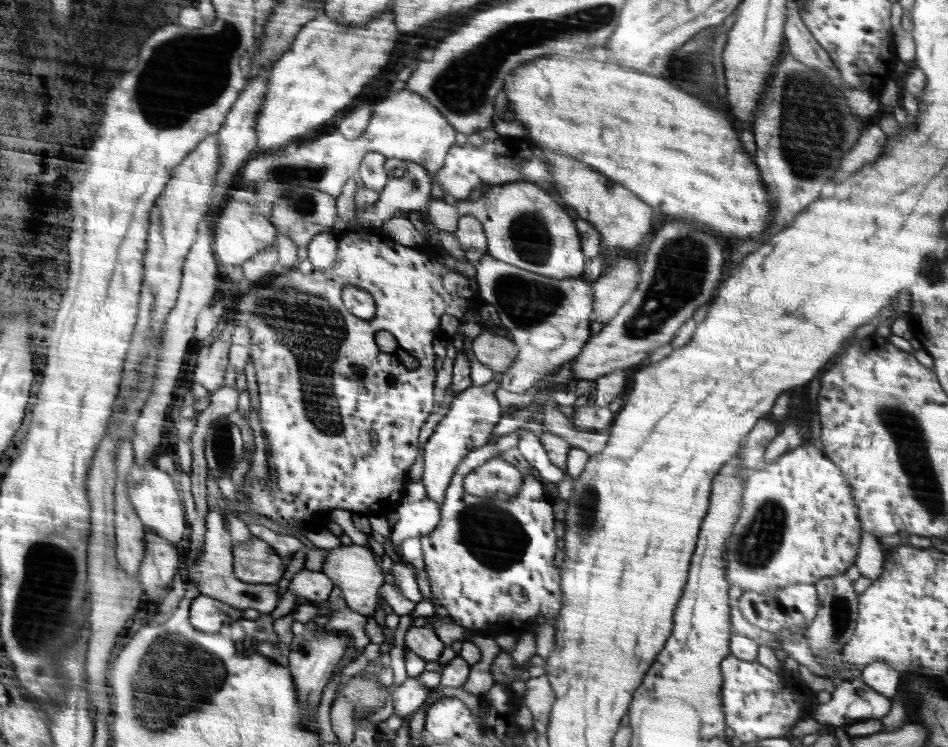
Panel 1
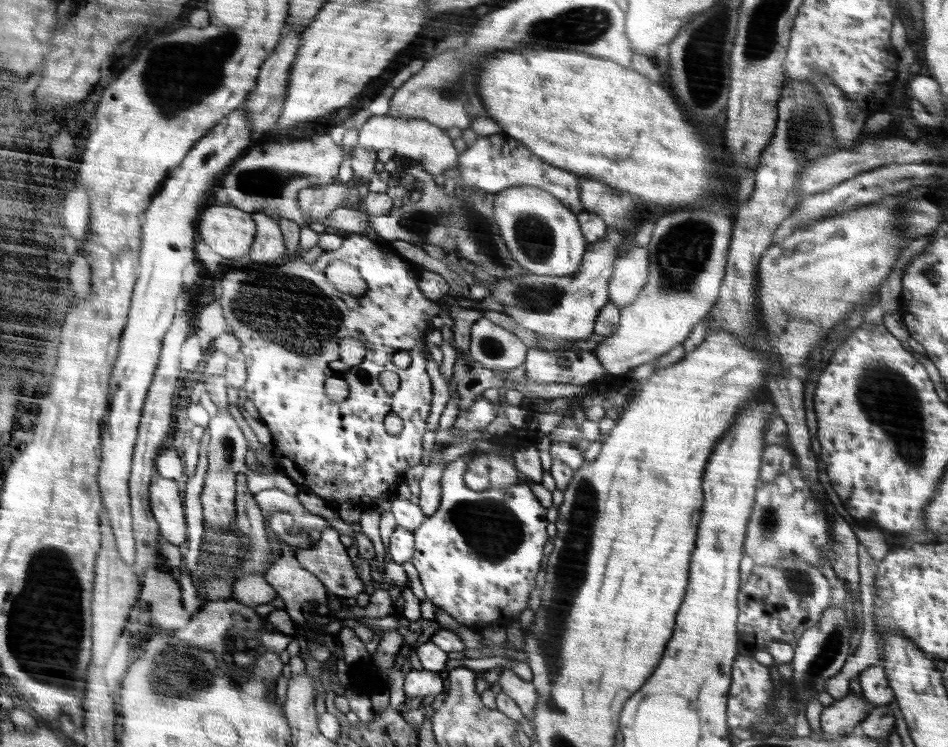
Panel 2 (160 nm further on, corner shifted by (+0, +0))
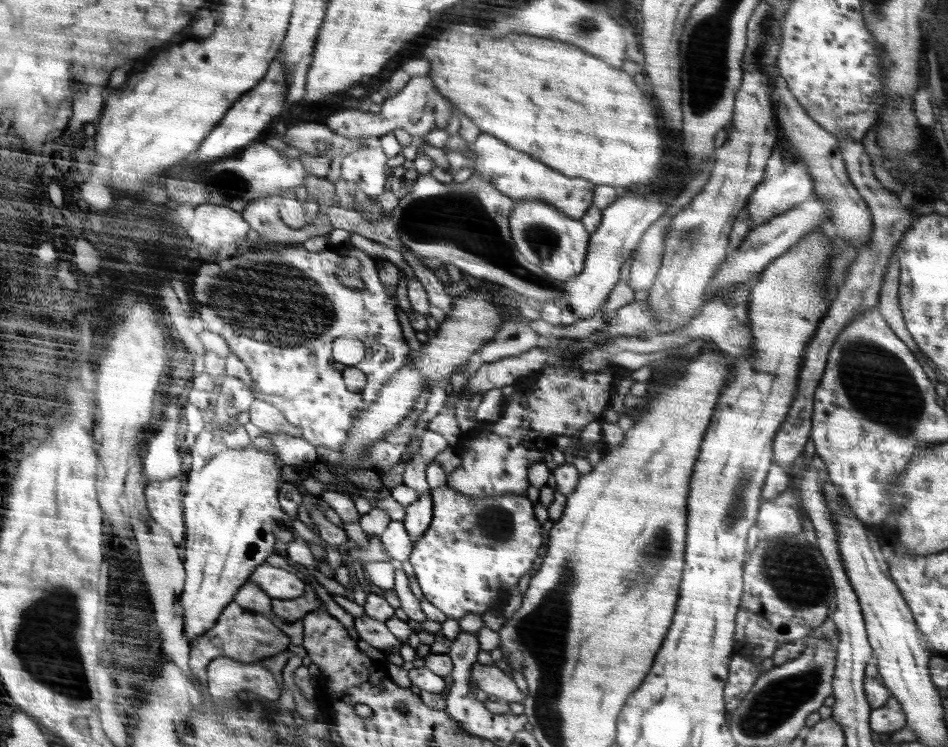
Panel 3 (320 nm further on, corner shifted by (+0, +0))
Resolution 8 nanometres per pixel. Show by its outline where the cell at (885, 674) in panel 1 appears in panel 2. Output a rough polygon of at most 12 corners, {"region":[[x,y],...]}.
{"region":[[882,662],[862,671],[862,695],[874,706],[895,696]]}

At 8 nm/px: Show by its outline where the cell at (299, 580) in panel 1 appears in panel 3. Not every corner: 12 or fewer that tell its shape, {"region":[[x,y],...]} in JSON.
{"region":[[261,564],[249,576],[272,598],[305,595],[306,580]]}

